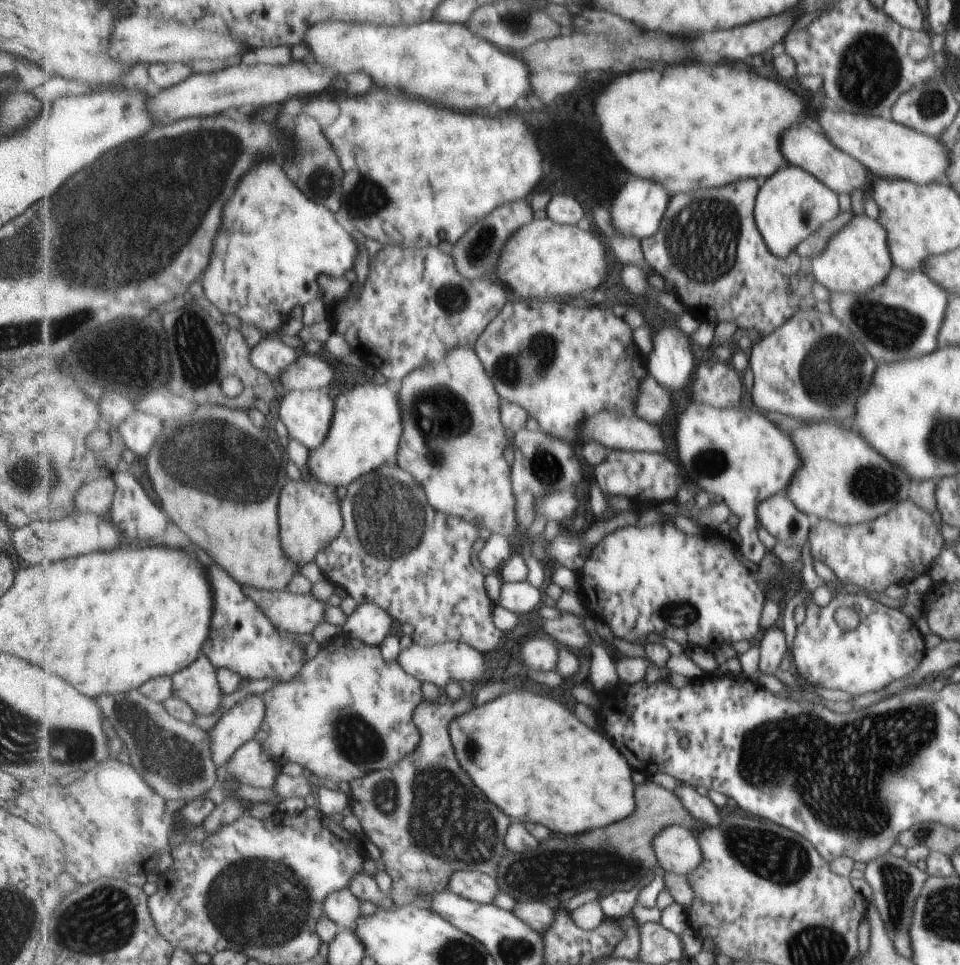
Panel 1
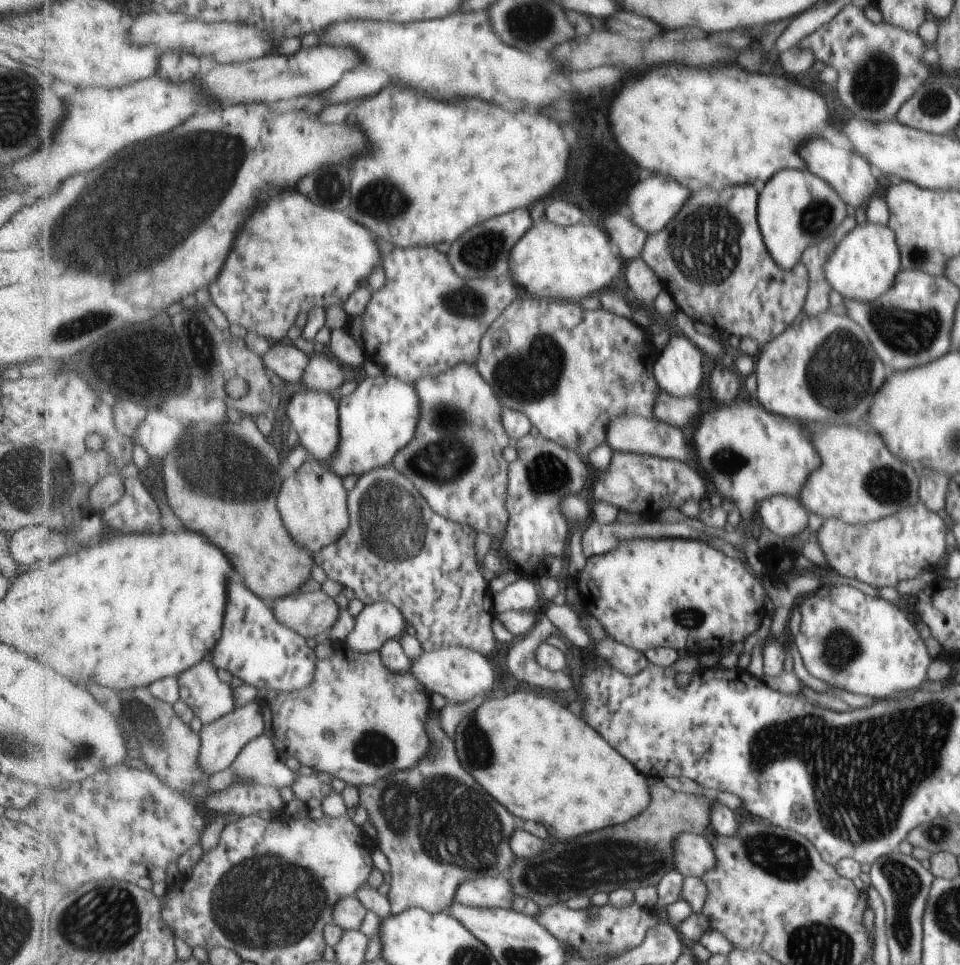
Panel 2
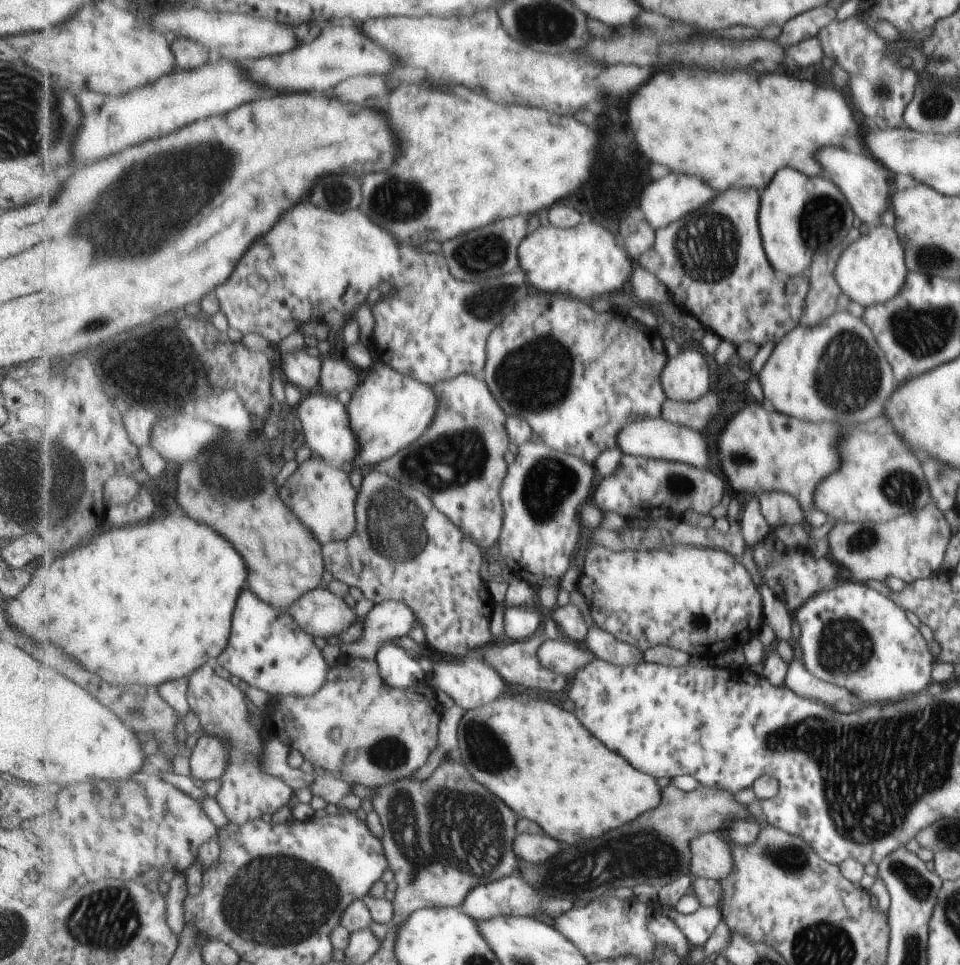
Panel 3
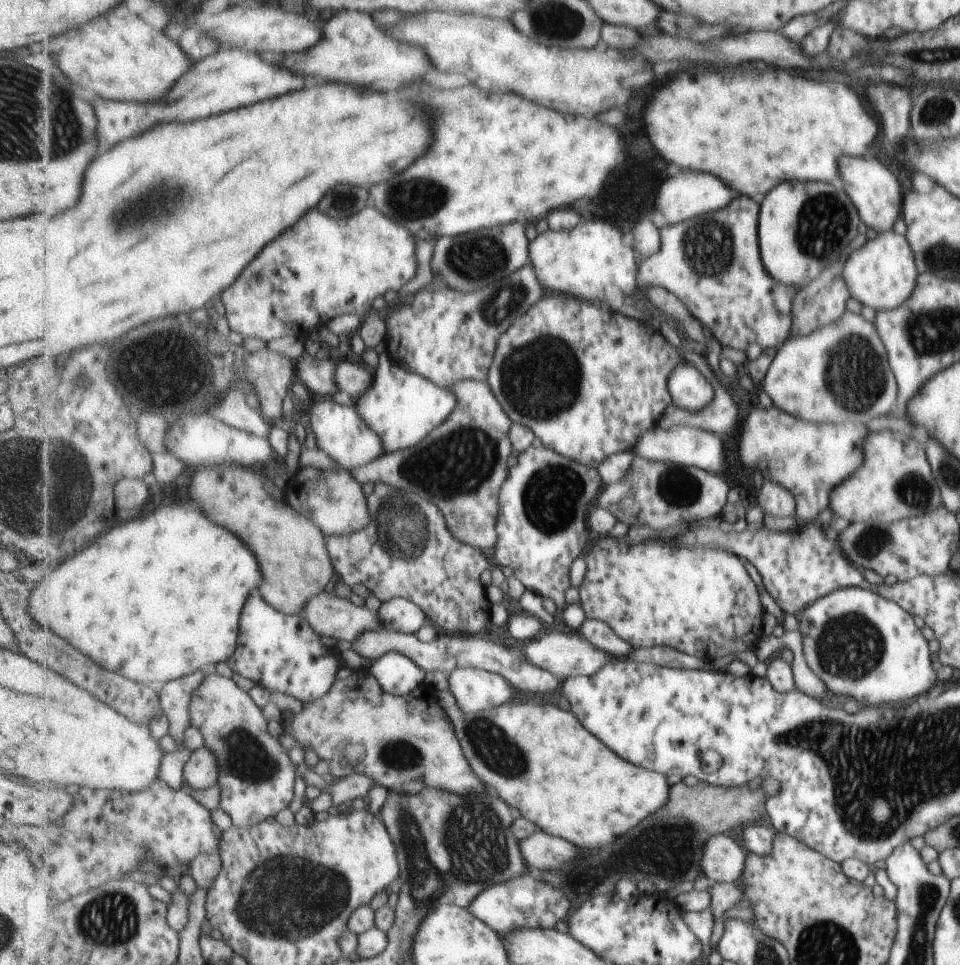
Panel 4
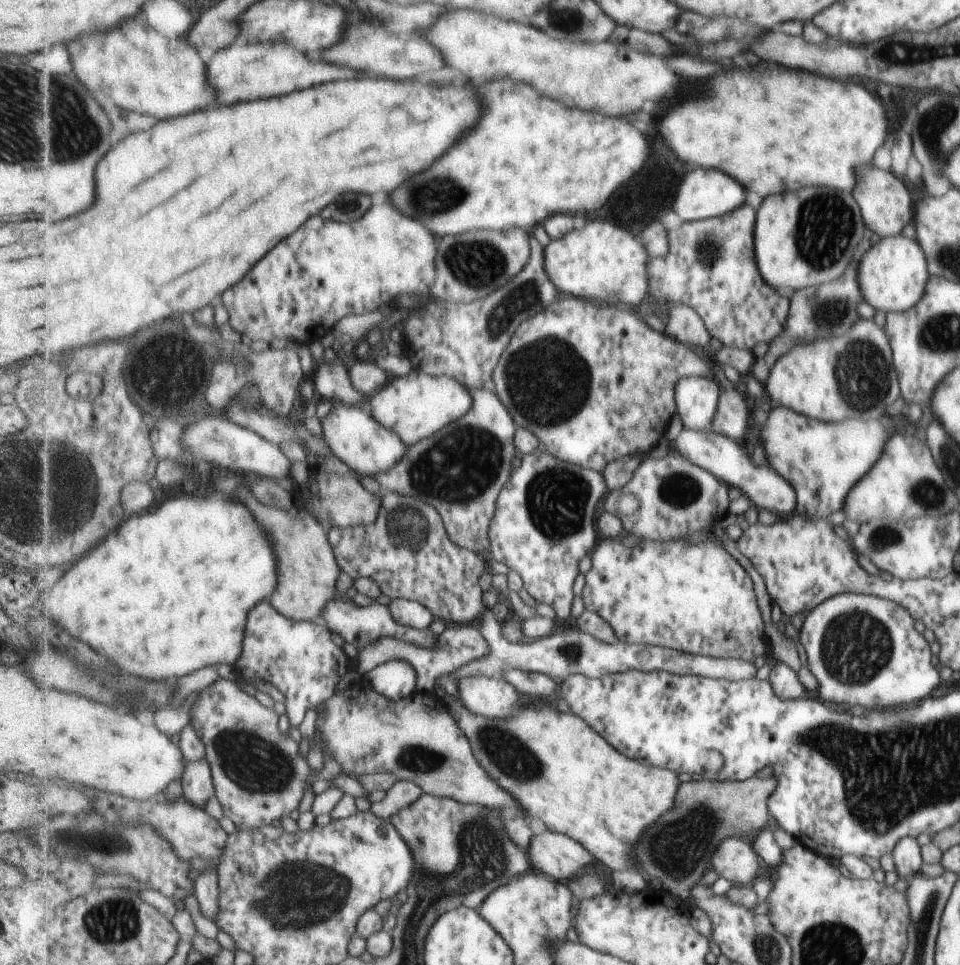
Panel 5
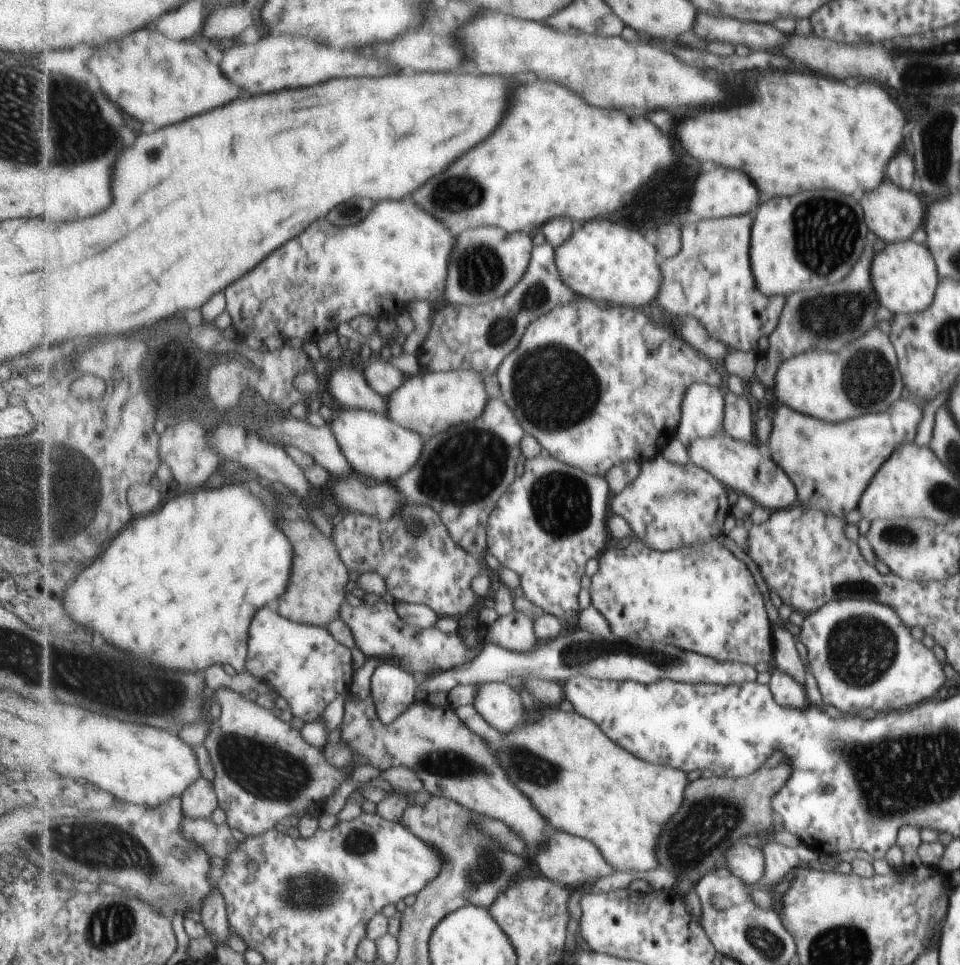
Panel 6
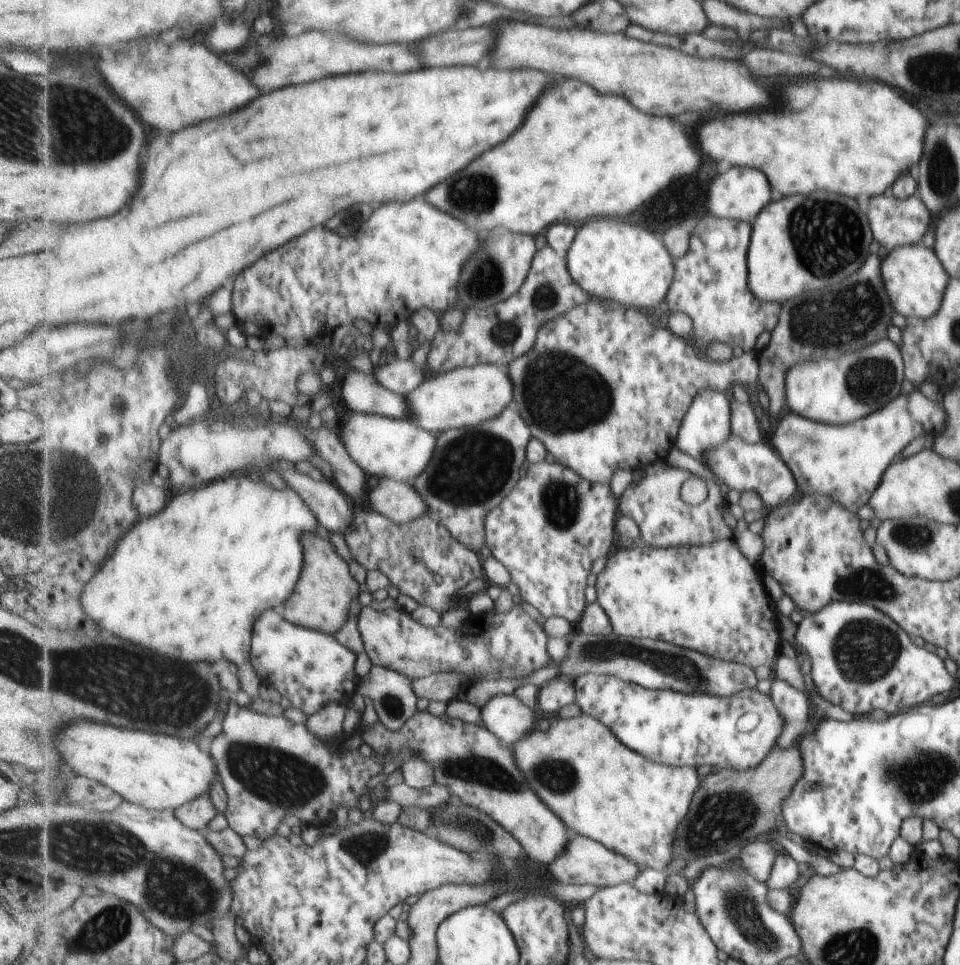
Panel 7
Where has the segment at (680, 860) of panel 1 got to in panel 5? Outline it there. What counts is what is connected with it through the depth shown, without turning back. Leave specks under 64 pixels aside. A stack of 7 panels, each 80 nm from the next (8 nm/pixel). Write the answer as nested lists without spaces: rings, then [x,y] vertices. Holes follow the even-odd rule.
[[[739,837],[725,840],[717,852],[713,852],[709,863],[717,876],[728,880],[733,886],[749,886],[762,866],[751,845],[745,844]]]

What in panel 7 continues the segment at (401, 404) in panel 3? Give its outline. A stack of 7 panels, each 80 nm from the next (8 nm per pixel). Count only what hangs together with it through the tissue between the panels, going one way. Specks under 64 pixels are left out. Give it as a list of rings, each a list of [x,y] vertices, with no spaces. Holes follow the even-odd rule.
[[[503,365],[461,367],[446,373],[431,373],[423,384],[405,396],[408,418],[418,427],[441,434],[449,429],[475,427],[498,417],[515,400],[511,370]]]

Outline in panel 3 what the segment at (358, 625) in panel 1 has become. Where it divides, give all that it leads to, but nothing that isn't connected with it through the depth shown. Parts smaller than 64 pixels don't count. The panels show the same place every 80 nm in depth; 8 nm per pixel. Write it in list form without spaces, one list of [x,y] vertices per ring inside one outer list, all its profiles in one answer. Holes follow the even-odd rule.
[[[397,600],[377,603],[361,620],[365,624],[357,642],[341,646],[341,655],[361,660],[376,660],[379,650],[389,642],[408,636],[419,623],[415,612]]]

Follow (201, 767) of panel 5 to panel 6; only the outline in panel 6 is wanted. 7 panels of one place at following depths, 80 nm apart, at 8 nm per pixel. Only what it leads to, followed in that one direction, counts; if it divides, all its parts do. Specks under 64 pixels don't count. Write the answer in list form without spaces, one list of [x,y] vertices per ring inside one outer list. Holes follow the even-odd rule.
[[[203,776],[187,788],[182,798],[182,812],[187,818],[209,818],[218,806],[220,803],[214,784]]]

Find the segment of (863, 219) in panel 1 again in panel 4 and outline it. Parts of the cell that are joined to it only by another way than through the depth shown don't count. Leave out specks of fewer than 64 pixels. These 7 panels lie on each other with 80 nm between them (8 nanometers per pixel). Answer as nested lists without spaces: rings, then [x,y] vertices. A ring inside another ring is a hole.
[[[892,230],[875,234],[873,240],[867,240],[861,248],[853,250],[843,264],[843,282],[850,297],[876,312],[905,304],[916,287],[917,276],[919,270],[915,268],[915,258],[907,240]]]

